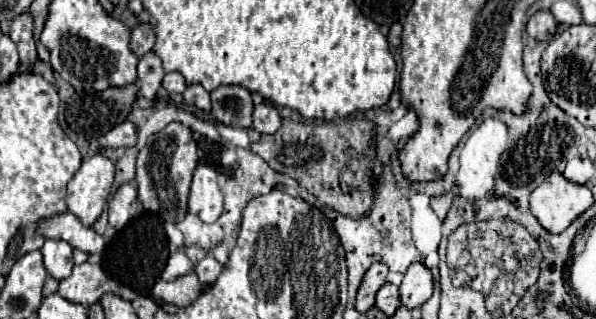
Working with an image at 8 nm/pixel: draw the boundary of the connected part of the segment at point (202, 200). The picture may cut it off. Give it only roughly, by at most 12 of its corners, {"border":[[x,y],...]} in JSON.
{"border":[[197,165],[189,191],[189,213],[217,221],[223,195],[217,173]]}

